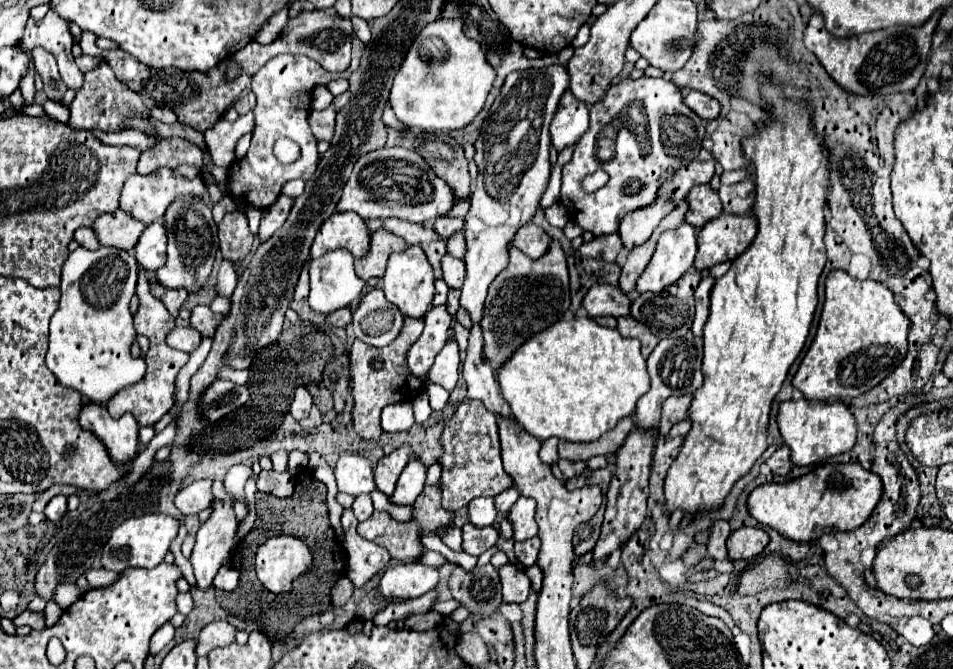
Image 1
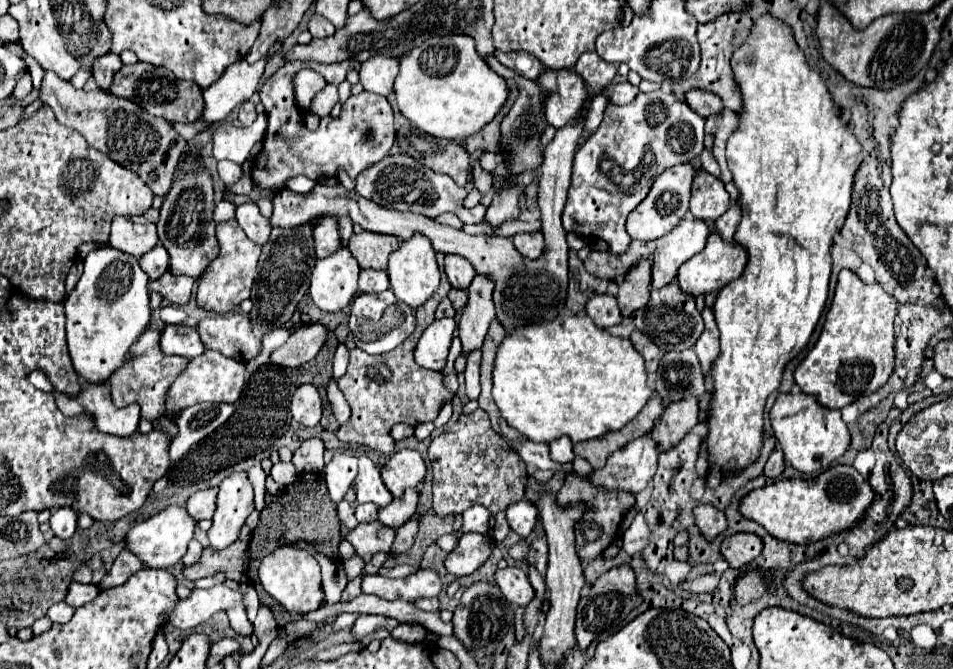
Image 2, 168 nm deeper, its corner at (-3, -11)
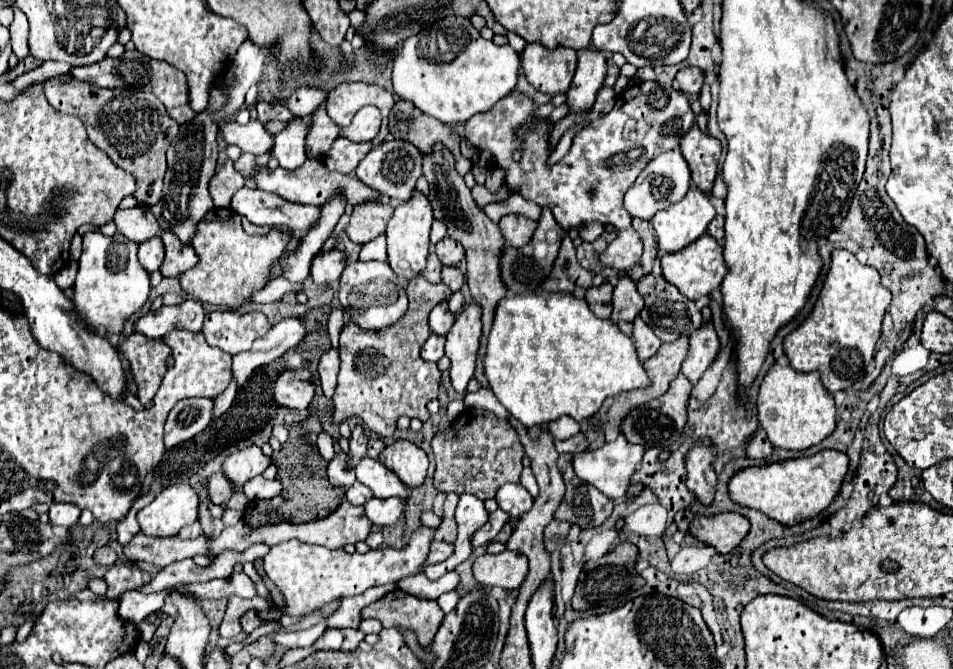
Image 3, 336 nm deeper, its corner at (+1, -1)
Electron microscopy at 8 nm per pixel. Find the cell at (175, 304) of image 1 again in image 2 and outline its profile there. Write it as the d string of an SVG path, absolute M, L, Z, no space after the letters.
M169 269L167 273L163 273L163 277L153 281L149 289L159 291L173 305L185 305L191 297L193 283L195 279L191 279L189 275L171 275L171 269Z

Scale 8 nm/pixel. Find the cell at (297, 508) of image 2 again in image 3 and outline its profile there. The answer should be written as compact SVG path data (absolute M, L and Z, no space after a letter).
M315 415L307 417L305 421L291 427L287 443L273 453L275 465L277 465L277 479L281 481L283 489L277 497L265 499L265 501L251 501L243 513L243 521L257 529L259 525L275 525L281 521L287 523L309 523L315 519L323 519L329 513L333 513L345 499L345 489L333 487L327 477L327 463L319 455L317 447L309 445L303 435L309 431L321 431L321 423Z

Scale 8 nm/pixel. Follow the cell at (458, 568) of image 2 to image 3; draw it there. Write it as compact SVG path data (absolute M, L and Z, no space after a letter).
M433 541L431 543L431 551L429 551L429 559L427 563L441 563L445 559L449 559L455 551L455 545L453 543L439 543L439 541Z

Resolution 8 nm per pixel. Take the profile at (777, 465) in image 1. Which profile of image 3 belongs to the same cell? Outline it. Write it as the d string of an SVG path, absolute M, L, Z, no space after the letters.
M759 429L759 433L755 433L753 441L747 445L747 455L753 457L753 459L759 459L763 463L767 463L769 457L771 457L771 453L773 453L773 445L771 445L769 437L767 437L767 433L763 429Z

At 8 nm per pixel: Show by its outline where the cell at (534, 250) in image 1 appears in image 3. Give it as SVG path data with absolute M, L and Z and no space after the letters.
M507 215L507 217L503 217L499 221L499 227L501 227L503 239L509 245L523 247L523 245L527 245L531 241L537 223L533 219L523 217L523 215Z

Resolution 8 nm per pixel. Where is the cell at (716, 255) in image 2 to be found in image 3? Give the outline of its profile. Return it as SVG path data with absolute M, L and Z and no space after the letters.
M709 233L699 237L699 241L691 245L691 249L683 249L683 253L661 257L661 269L665 279L691 301L697 301L699 297L707 297L713 289L719 289L721 281L727 275L727 263L723 261L723 247Z

